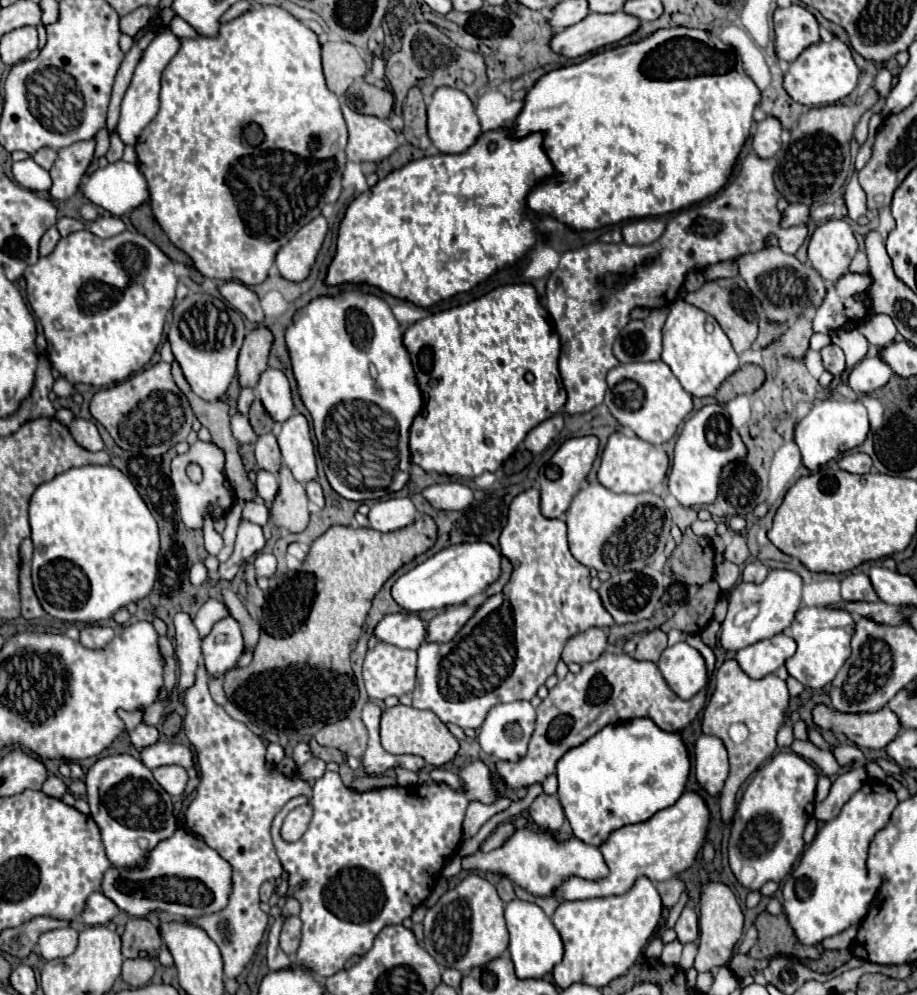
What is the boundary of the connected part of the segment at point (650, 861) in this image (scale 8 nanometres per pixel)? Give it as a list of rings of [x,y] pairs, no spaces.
[[[686,791],[674,805],[656,811],[648,821],[632,823],[616,829],[606,843],[600,845],[600,851],[610,867],[610,875],[600,881],[586,881],[580,877],[570,877],[556,889],[556,897],[566,901],[576,899],[592,899],[606,895],[622,895],[626,893],[634,881],[646,875],[650,881],[666,881],[676,877],[678,873],[692,867],[698,851],[706,843],[708,825],[710,825],[710,809],[706,799],[696,791]]]

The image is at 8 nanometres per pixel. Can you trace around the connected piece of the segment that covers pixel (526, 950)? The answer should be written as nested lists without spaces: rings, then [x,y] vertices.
[[[514,899],[514,901],[506,903],[504,915],[506,915],[506,927],[510,931],[508,951],[514,961],[518,979],[538,979],[538,977],[544,977],[546,973],[550,973],[554,969],[554,965],[558,965],[562,961],[562,953],[564,953],[560,933],[552,925],[552,919],[546,917],[546,913],[536,903],[522,901],[522,899]]]

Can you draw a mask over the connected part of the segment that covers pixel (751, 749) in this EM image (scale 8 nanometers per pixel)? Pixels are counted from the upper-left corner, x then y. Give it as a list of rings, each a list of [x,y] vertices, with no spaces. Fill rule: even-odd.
[[[728,659],[722,663],[722,667],[716,671],[716,685],[714,693],[710,697],[708,707],[704,709],[702,717],[702,733],[704,735],[714,735],[722,739],[724,747],[728,749],[728,759],[730,759],[730,775],[722,791],[720,807],[722,807],[722,819],[724,823],[730,823],[736,811],[736,791],[740,785],[748,779],[748,775],[764,761],[768,759],[774,749],[776,749],[776,733],[784,725],[784,711],[788,707],[788,689],[786,683],[770,673],[768,677],[762,679],[750,679],[738,665],[736,659]],[[732,723],[744,723],[748,727],[748,739],[740,745],[732,743],[728,737],[728,727]]]

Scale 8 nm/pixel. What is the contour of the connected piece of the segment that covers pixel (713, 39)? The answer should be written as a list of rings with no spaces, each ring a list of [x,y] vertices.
[[[668,27],[658,29],[644,37],[642,41],[618,45],[606,51],[600,51],[582,63],[574,63],[562,69],[554,69],[546,73],[526,95],[524,109],[518,115],[514,123],[514,135],[524,137],[534,131],[544,133],[544,151],[554,163],[554,177],[540,183],[530,195],[528,195],[528,207],[538,215],[550,215],[558,221],[570,225],[572,229],[600,229],[604,225],[616,225],[620,221],[628,219],[642,219],[642,217],[658,217],[664,213],[672,213],[684,207],[690,207],[694,203],[704,201],[706,197],[718,193],[724,187],[736,165],[736,159],[744,147],[744,141],[750,137],[750,127],[754,123],[752,113],[756,105],[760,103],[760,89],[756,83],[746,75],[736,51],[722,43],[716,35],[702,31],[702,29],[688,29],[688,27]]]

